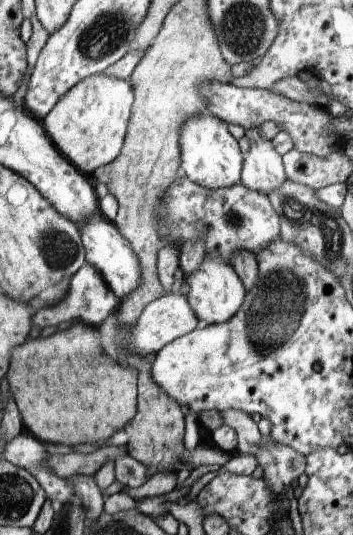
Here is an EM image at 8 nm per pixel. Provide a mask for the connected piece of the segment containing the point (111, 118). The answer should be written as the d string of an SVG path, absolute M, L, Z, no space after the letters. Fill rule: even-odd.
M97 73L79 81L69 89L42 121L61 154L85 174L93 174L100 166L116 160L124 146L128 122L135 104L135 89L130 78Z

